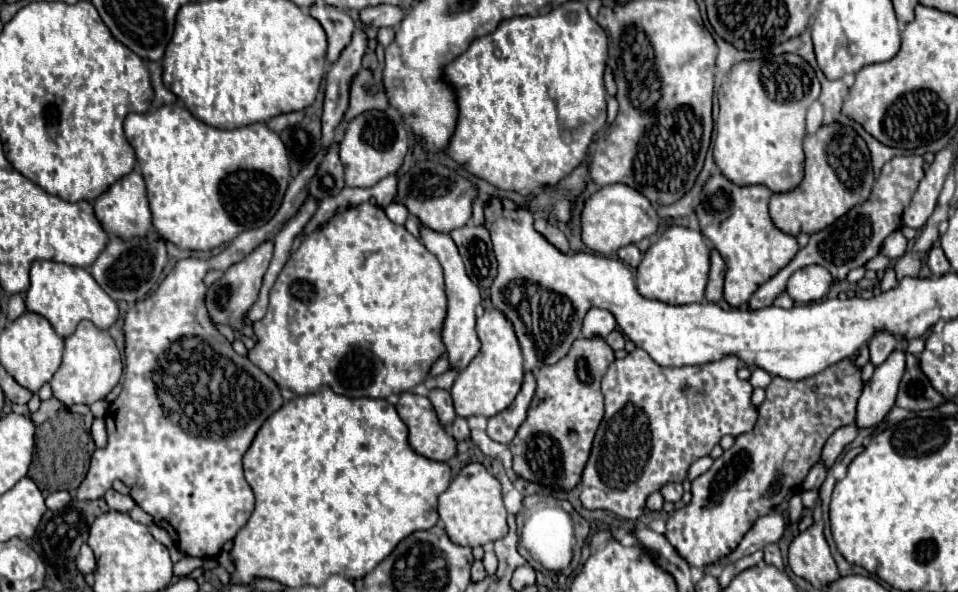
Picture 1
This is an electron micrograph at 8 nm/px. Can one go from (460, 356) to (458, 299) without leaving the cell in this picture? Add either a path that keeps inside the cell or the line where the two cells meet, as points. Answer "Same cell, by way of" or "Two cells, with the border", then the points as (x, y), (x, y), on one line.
Same cell, by way of (467, 324)

